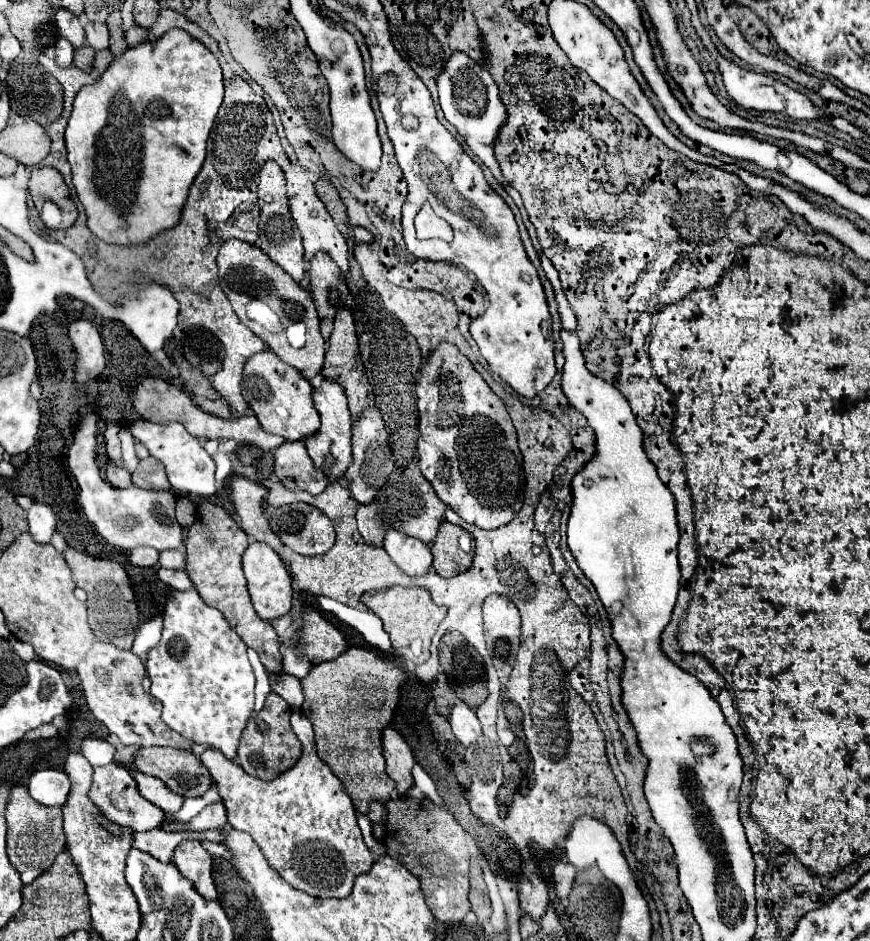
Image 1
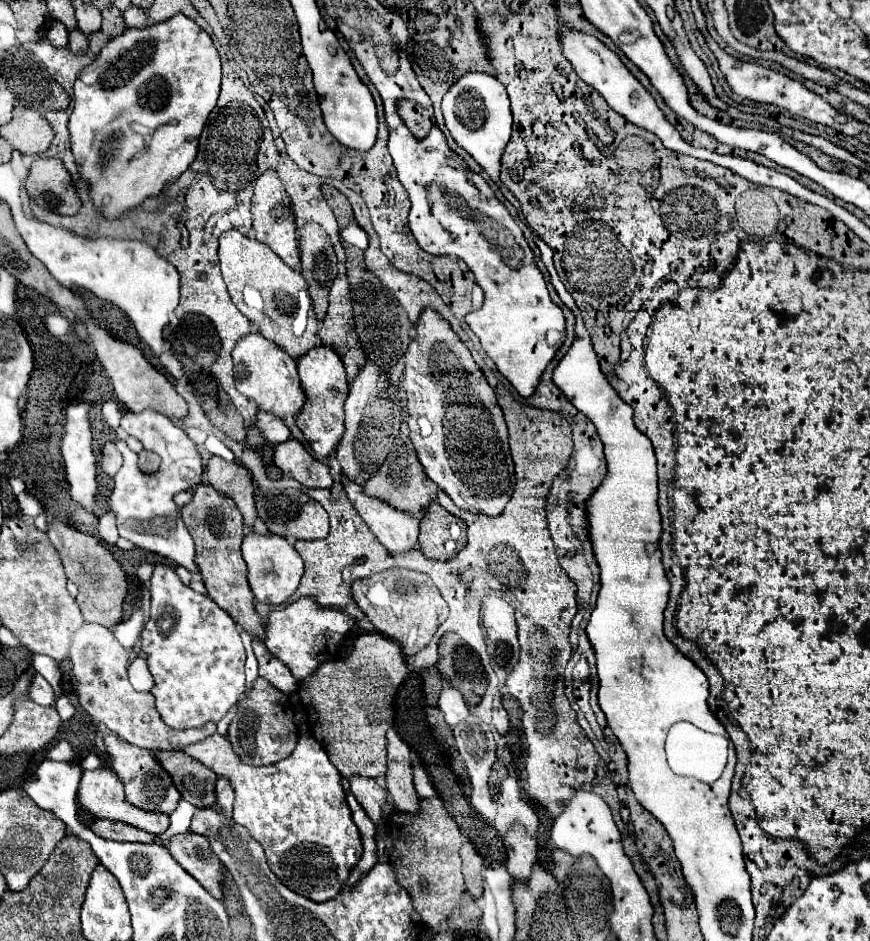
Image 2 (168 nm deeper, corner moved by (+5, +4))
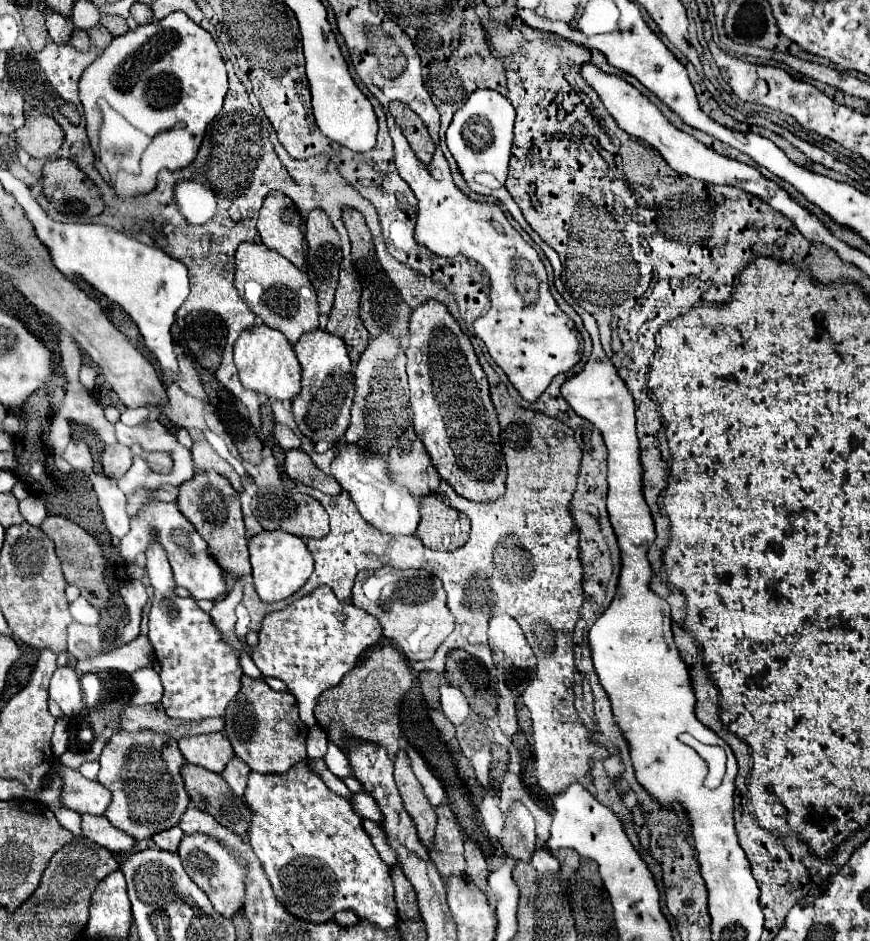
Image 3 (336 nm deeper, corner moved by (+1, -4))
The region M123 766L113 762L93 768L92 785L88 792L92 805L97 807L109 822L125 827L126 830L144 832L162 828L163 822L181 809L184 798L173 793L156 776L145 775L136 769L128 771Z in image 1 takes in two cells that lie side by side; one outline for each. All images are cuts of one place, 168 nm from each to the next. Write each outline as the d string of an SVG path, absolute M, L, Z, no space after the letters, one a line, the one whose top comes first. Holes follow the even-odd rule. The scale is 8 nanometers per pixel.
M113 762L93 768L92 785L88 792L92 805L97 807L109 822L125 827L126 830L144 832L162 828L163 822L168 818L167 815L161 808L142 798L137 790L137 782L133 780L132 772L123 766Z
M133 769L133 780L137 782L137 790L142 798L147 799L152 805L161 808L170 817L172 813L177 813L184 803L181 795L173 793L165 783L156 776L145 775Z

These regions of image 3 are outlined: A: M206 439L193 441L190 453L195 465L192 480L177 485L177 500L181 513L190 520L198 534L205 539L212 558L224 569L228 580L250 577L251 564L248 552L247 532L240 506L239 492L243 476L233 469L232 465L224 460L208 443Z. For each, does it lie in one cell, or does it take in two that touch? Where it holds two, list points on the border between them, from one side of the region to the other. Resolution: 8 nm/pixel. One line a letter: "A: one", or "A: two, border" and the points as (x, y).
A: two, border (195, 470), (216, 470), (239, 491)

